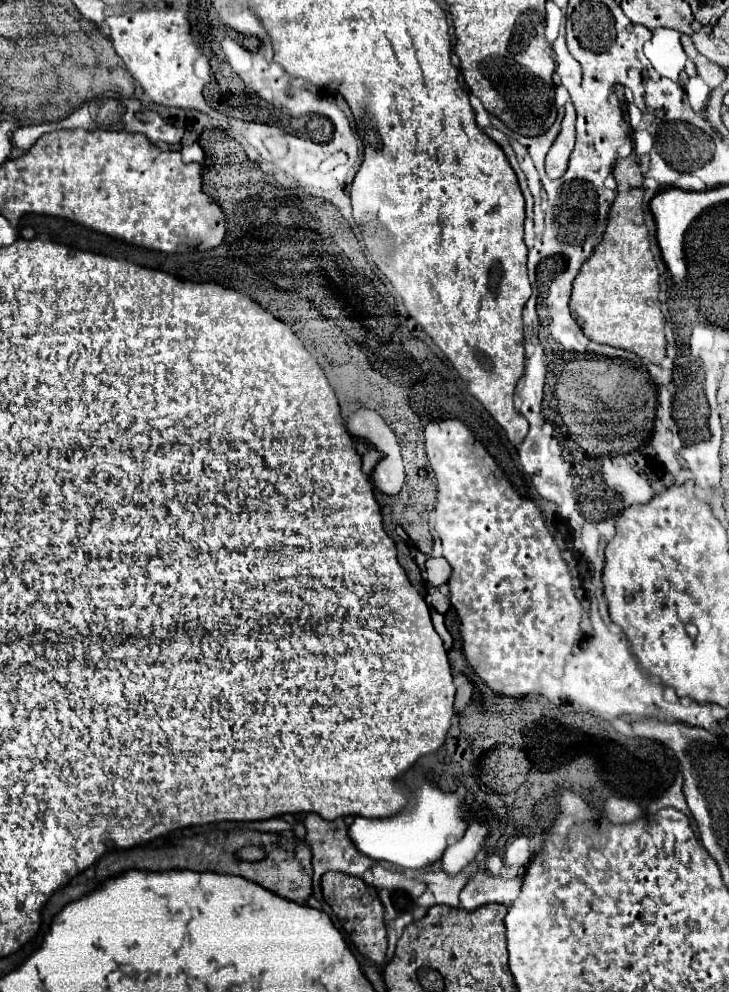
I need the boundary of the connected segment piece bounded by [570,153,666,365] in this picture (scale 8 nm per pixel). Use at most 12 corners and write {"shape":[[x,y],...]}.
{"shape":[[636,155],[570,311],[590,341],[666,357]]}

